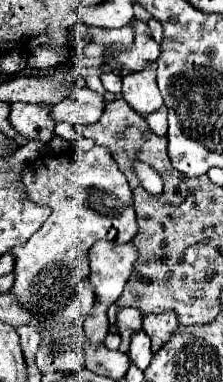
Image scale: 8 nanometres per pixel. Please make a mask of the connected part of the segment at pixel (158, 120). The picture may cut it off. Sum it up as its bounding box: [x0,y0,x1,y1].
[146,105,168,135]

